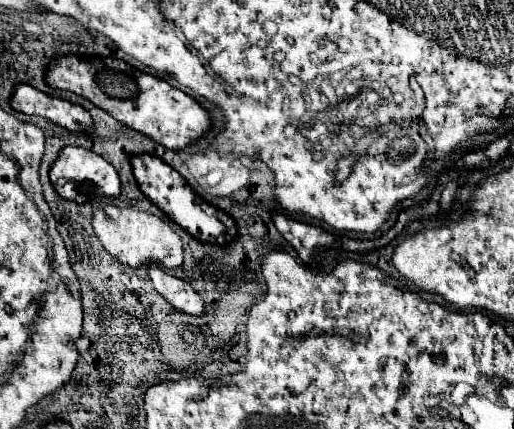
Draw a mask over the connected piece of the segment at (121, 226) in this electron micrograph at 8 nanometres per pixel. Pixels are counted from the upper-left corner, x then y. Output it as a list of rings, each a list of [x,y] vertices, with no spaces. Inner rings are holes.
[[[105,205],[103,209],[95,209],[93,213],[93,231],[97,233],[99,241],[103,247],[121,263],[137,269],[143,263],[159,263],[167,269],[181,267],[183,263],[183,247],[179,235],[159,217],[145,213],[135,207],[115,207],[115,205]]]

